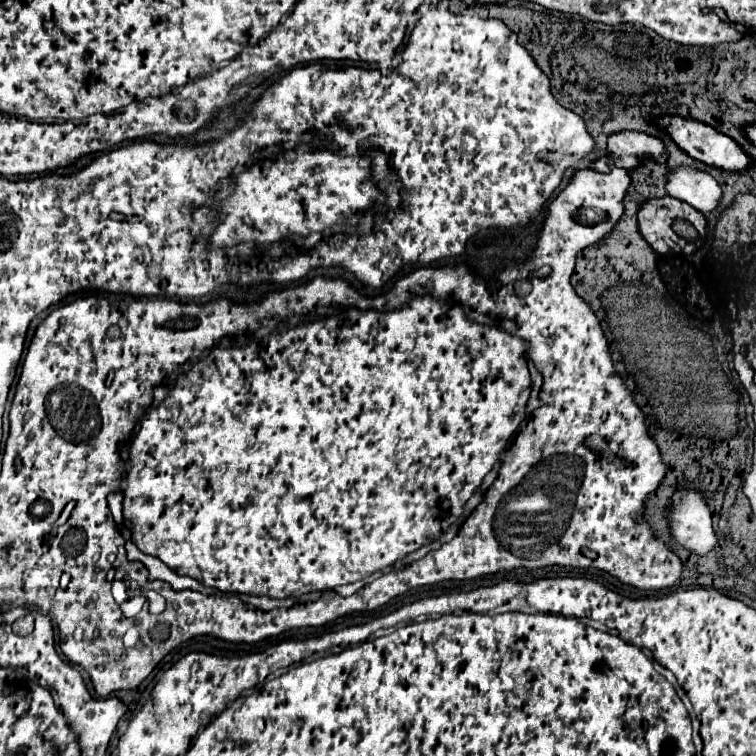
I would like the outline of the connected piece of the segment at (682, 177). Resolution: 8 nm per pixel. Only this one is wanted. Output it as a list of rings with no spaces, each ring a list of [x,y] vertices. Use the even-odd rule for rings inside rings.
[[[679,166],[669,174],[667,182],[669,196],[691,204],[695,210],[709,214],[717,210],[721,202],[721,186],[719,182],[703,170],[695,170],[691,166]]]

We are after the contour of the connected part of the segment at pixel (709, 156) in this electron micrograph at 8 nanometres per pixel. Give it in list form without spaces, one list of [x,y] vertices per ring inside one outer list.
[[[663,116],[663,118],[657,118],[655,124],[659,128],[663,128],[665,132],[671,134],[671,138],[675,140],[675,144],[685,150],[691,158],[699,160],[699,162],[705,162],[707,166],[717,166],[721,170],[729,170],[729,172],[743,172],[745,168],[753,168],[753,160],[749,154],[743,152],[743,148],[733,140],[729,138],[727,134],[715,130],[713,126],[707,126],[703,122],[697,122],[693,118],[679,118],[679,116]]]

